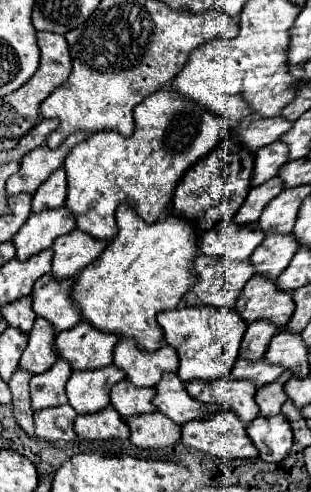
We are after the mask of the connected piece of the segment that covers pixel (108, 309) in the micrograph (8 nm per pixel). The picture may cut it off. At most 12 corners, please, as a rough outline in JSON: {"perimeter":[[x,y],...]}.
{"perimeter":[[127,203],[71,285],[81,319],[163,345],[157,313],[191,289],[197,235]]}

